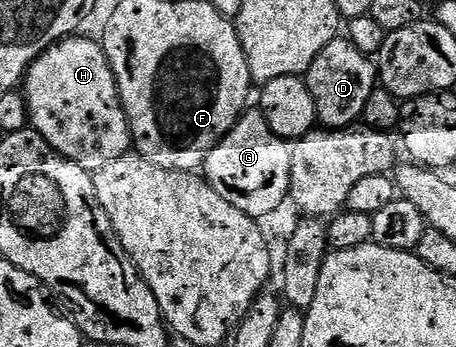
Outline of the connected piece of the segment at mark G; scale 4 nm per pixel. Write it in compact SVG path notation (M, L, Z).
M246 110L235 126L207 154L203 165L204 179L209 181L219 198L227 198L235 210L254 218L269 216L289 200L292 147L276 136L259 110Z

